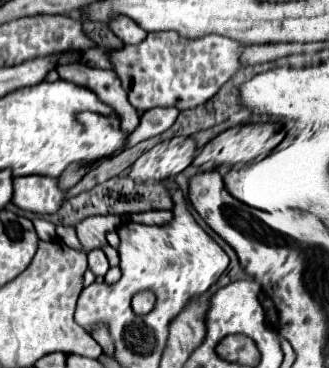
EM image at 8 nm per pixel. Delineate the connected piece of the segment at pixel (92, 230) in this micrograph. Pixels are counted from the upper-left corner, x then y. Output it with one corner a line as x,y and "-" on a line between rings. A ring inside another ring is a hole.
95,216
79,222
75,228
83,248
91,250
91,248
101,248
107,242
105,234
111,230
117,230
121,222
123,222
121,216

